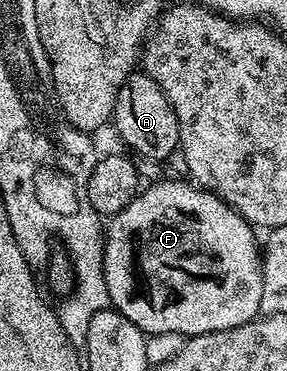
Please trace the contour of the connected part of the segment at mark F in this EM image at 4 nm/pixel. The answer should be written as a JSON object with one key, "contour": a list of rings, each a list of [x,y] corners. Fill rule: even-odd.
{"contour":[[[167,178],[164,182],[155,182],[152,186],[144,185],[136,193],[129,204],[121,212],[117,212],[106,223],[105,241],[103,243],[103,279],[107,285],[108,295],[113,296],[114,309],[121,316],[130,318],[133,322],[145,323],[148,335],[156,334],[181,334],[190,336],[193,334],[208,334],[209,332],[221,332],[229,328],[237,328],[241,324],[250,322],[260,313],[261,284],[263,283],[263,259],[261,257],[260,239],[255,239],[256,231],[252,223],[245,221],[240,214],[230,206],[226,200],[220,198],[214,189],[204,188],[194,181],[182,182],[179,178]]]}

